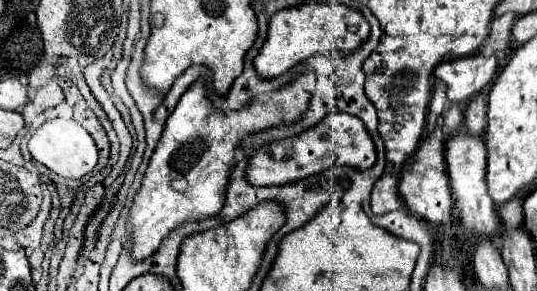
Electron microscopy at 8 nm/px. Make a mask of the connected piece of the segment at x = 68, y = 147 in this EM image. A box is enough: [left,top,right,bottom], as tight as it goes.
[29,119,97,179]

